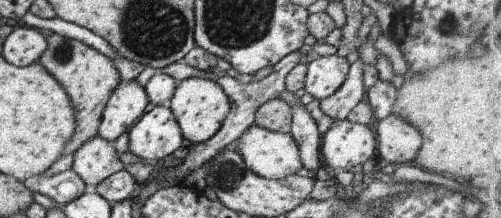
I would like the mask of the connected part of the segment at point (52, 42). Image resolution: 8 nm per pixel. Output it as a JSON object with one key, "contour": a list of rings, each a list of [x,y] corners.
{"contour":[[[56,32],[47,38],[47,42],[47,48],[40,56],[39,61],[69,95],[77,124],[62,152],[63,156],[67,156],[98,135],[98,128],[106,104],[122,79],[113,61],[96,48],[87,46],[87,43]]]}

